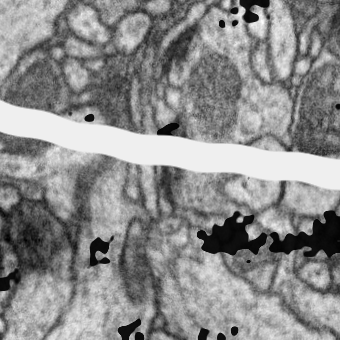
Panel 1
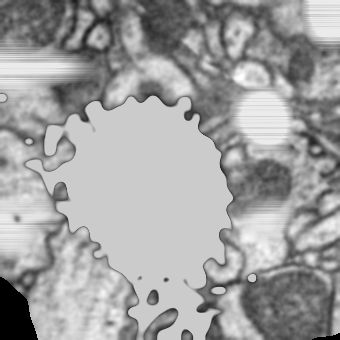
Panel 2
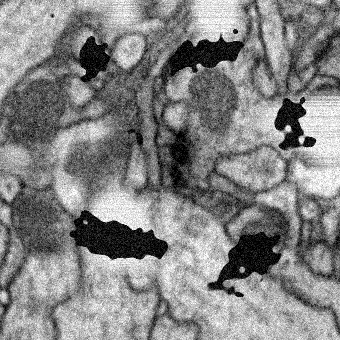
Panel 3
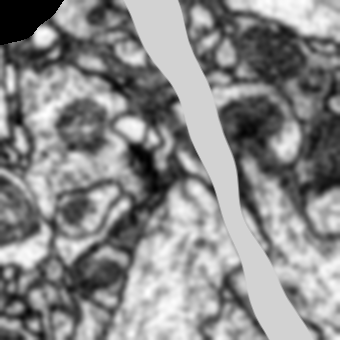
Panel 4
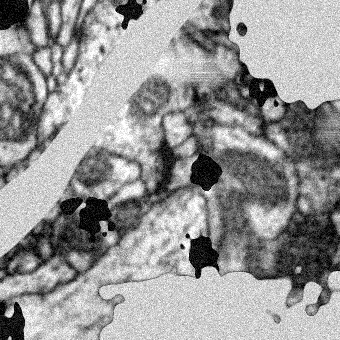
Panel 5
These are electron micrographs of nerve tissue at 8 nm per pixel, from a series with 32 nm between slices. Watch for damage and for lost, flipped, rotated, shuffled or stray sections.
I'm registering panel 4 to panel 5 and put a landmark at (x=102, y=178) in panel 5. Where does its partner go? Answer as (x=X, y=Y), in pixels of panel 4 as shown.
(x=87, y=213)

